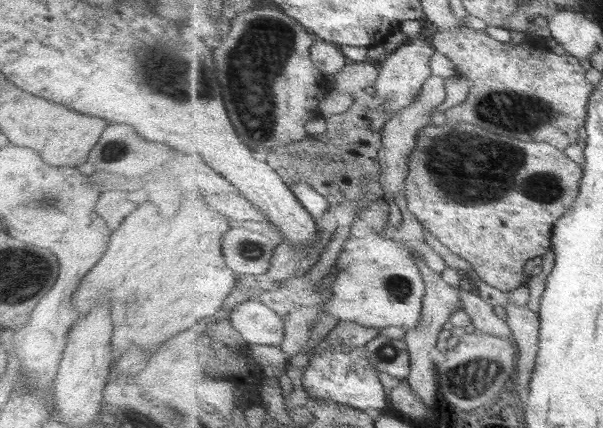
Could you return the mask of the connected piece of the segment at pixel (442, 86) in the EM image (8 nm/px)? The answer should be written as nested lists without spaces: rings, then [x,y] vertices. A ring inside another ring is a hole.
[[[432,75],[432,78],[426,81],[419,99],[414,101],[414,104],[410,107],[401,109],[386,125],[384,133],[385,146],[381,151],[383,174],[380,179],[381,185],[385,189],[386,198],[395,201],[400,193],[407,189],[407,179],[411,172],[409,159],[418,143],[418,137],[432,123],[432,119],[434,119],[432,111],[442,109],[446,100],[448,100],[446,79]]]

